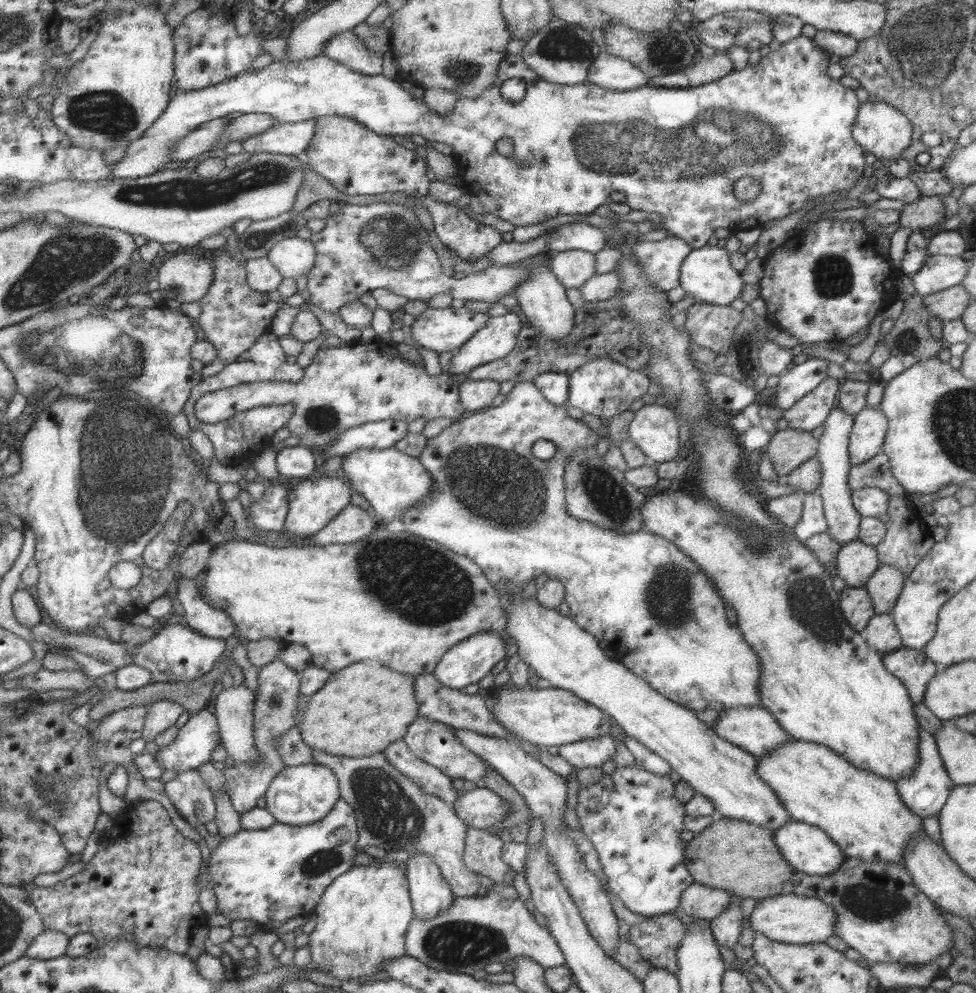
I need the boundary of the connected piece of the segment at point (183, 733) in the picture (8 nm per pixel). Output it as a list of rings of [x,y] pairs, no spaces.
[[[205,709],[188,719],[171,744],[159,748],[156,759],[164,770],[174,770],[177,774],[198,769],[207,761],[211,761],[211,754],[221,744],[221,740],[222,736],[220,735],[220,724],[217,715]]]

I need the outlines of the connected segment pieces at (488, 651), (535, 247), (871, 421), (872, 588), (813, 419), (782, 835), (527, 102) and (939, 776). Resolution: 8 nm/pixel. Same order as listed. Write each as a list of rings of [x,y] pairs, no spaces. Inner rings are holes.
[[[480,632],[468,636],[445,652],[445,655],[437,662],[437,666],[433,668],[432,674],[447,688],[465,688],[467,684],[479,682],[483,676],[490,673],[495,664],[506,658],[504,644],[507,642],[504,634],[499,632]]]
[[[545,231],[543,234],[539,234],[536,238],[530,239],[526,242],[515,242],[511,241],[501,241],[495,248],[492,248],[489,252],[486,252],[484,256],[481,257],[489,257],[492,260],[492,264],[494,266],[503,266],[503,265],[511,265],[515,264],[518,260],[523,260],[530,258],[531,256],[535,256],[536,254],[543,254],[548,250],[548,232]]]
[[[867,405],[854,414],[852,419],[847,452],[849,462],[856,465],[869,460],[881,450],[888,422],[878,408]]]
[[[879,564],[864,585],[873,605],[874,614],[889,613],[903,587],[905,574],[889,564]]]
[[[824,378],[811,392],[782,411],[782,417],[788,424],[787,428],[810,431],[823,425],[831,409],[837,406],[836,398],[840,383],[834,378]]]
[[[789,819],[779,828],[773,830],[773,842],[784,861],[795,871],[808,875],[824,875],[833,872],[834,868],[845,858],[845,854],[820,828]]]
[[[799,35],[788,42],[781,43],[778,50],[769,52],[763,58],[761,57],[759,63],[754,66],[747,65],[741,71],[733,69],[723,78],[707,82],[707,84],[688,88],[649,88],[649,86],[643,86],[643,88],[635,88],[635,90],[615,91],[586,82],[573,85],[559,85],[546,82],[537,76],[533,70],[530,70],[519,55],[507,53],[501,62],[499,62],[497,77],[495,77],[491,88],[487,89],[481,97],[477,97],[475,100],[470,98],[457,100],[451,113],[447,117],[441,118],[433,115],[425,107],[425,102],[421,99],[419,92],[415,92],[415,90],[404,91],[401,85],[398,84],[399,81],[397,79],[390,80],[381,74],[377,74],[377,76],[358,74],[347,68],[347,66],[339,64],[339,62],[335,62],[335,60],[331,60],[331,58],[321,54],[311,59],[297,60],[297,62],[287,62],[287,60],[273,62],[265,68],[248,70],[243,72],[243,74],[239,74],[239,76],[235,76],[235,78],[231,78],[231,80],[215,84],[215,86],[209,88],[203,88],[203,90],[178,91],[172,98],[172,102],[169,104],[164,116],[161,116],[161,119],[157,120],[157,123],[152,128],[145,131],[145,134],[139,140],[136,140],[135,143],[127,147],[125,156],[114,166],[108,180],[141,179],[162,171],[173,160],[172,154],[176,150],[176,144],[182,138],[186,138],[190,132],[197,131],[203,124],[219,118],[232,117],[238,114],[259,113],[269,114],[279,123],[297,123],[317,119],[318,117],[341,116],[349,118],[359,125],[363,125],[363,127],[378,135],[392,136],[397,134],[397,136],[401,136],[406,134],[411,136],[412,134],[419,134],[419,136],[428,141],[434,140],[435,142],[449,145],[452,148],[452,155],[456,166],[459,168],[459,185],[463,187],[465,194],[477,198],[487,213],[491,213],[493,216],[497,216],[498,219],[505,220],[505,222],[510,222],[515,227],[539,224],[558,214],[587,215],[595,210],[597,206],[604,204],[605,198],[611,192],[616,191],[625,194],[625,204],[629,206],[630,210],[643,210],[643,212],[656,212],[660,214],[663,217],[663,223],[659,224],[659,227],[664,228],[671,236],[684,240],[692,248],[699,248],[705,245],[715,228],[727,228],[732,232],[736,232],[762,227],[769,220],[781,219],[809,204],[809,202],[818,196],[828,196],[830,193],[839,194],[843,190],[848,191],[854,186],[855,182],[860,180],[859,177],[863,174],[864,165],[863,149],[851,136],[853,120],[857,118],[857,110],[859,110],[860,103],[857,101],[855,92],[852,89],[839,84],[837,80],[829,79],[829,76],[825,73],[825,68],[829,64],[829,54],[827,52],[823,52],[817,45],[813,45],[813,41],[810,38]],[[509,78],[519,78],[525,83],[525,96],[517,103],[508,102],[499,93],[501,84],[503,81],[509,80]],[[499,138],[511,139],[513,157],[502,156],[495,151],[495,142]],[[525,161],[529,162],[529,166],[519,167],[518,163]],[[745,175],[754,178],[753,180],[759,180],[759,195],[752,202],[739,203],[733,197],[732,188],[733,184],[739,180],[738,178]]]
[[[917,727],[916,731],[918,736],[918,763],[907,776],[898,778],[894,783],[897,789],[897,795],[901,798],[903,805],[913,814],[922,818],[937,814],[941,810],[941,807],[943,807],[943,804],[947,800],[947,796],[949,796],[949,791],[955,784],[953,784],[953,781],[943,768],[933,735],[921,727]]]

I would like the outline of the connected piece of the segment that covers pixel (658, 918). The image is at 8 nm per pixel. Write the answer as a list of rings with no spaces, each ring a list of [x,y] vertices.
[[[671,913],[651,915],[641,924],[630,925],[628,930],[628,941],[634,944],[639,954],[649,962],[652,967],[662,968],[671,974],[678,974],[678,962],[676,961],[676,950],[681,939],[688,931],[676,916]]]

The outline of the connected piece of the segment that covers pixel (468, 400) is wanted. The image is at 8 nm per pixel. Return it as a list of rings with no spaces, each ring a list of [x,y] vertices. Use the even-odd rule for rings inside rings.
[[[471,380],[459,385],[459,400],[467,413],[474,413],[491,407],[491,401],[500,389],[500,383],[494,380]]]

